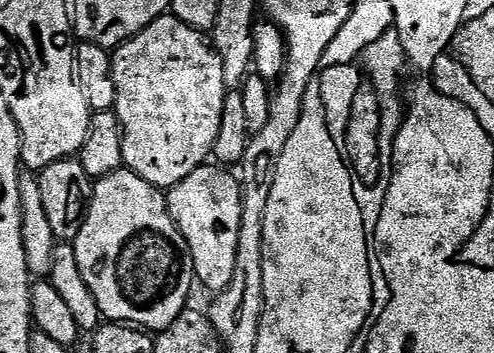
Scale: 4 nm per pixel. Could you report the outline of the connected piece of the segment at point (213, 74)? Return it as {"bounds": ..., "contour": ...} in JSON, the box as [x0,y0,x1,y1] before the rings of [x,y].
{"bounds":[113,16,225,188],"contour":[[[162,16],[128,42],[116,47],[113,78],[117,84],[115,113],[123,132],[123,166],[158,188],[178,186],[183,179],[206,165],[219,136],[225,107],[223,60],[212,41],[202,31],[183,24],[172,16]]]}

